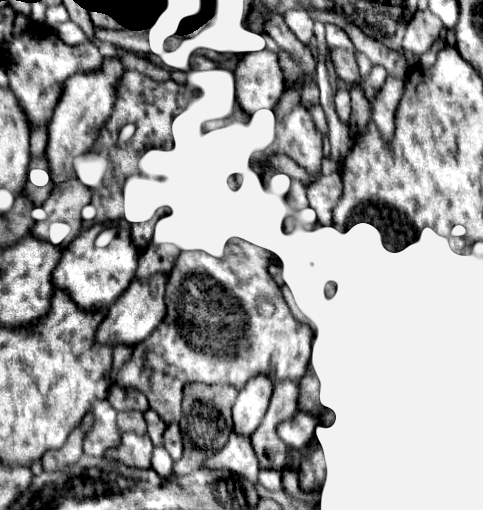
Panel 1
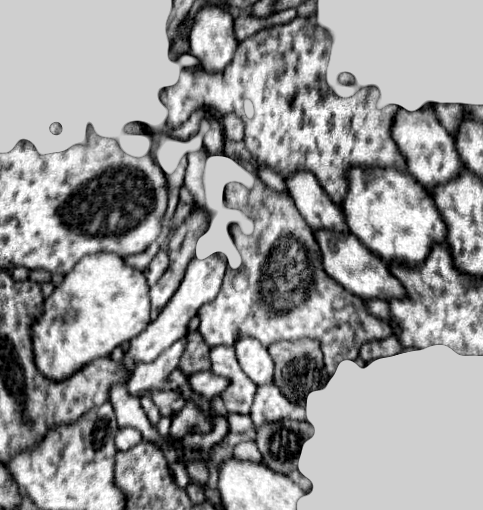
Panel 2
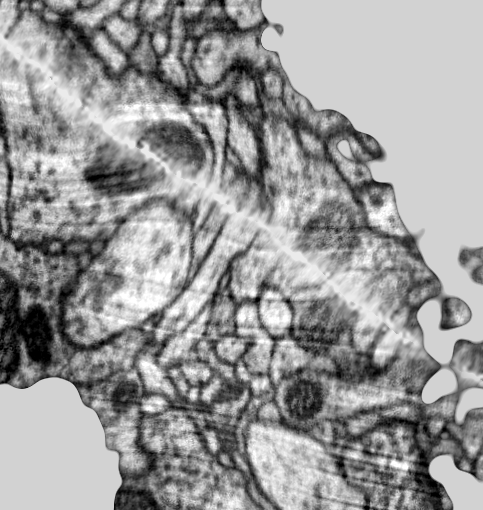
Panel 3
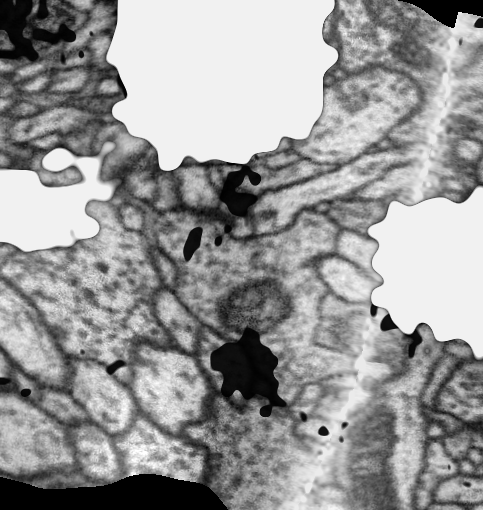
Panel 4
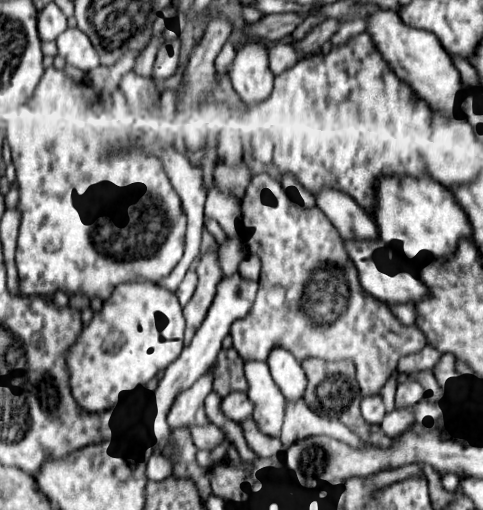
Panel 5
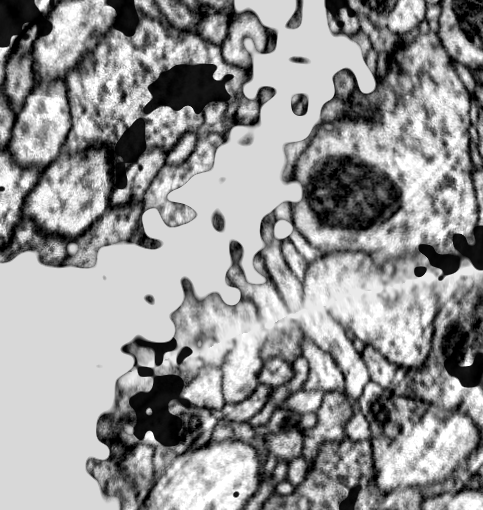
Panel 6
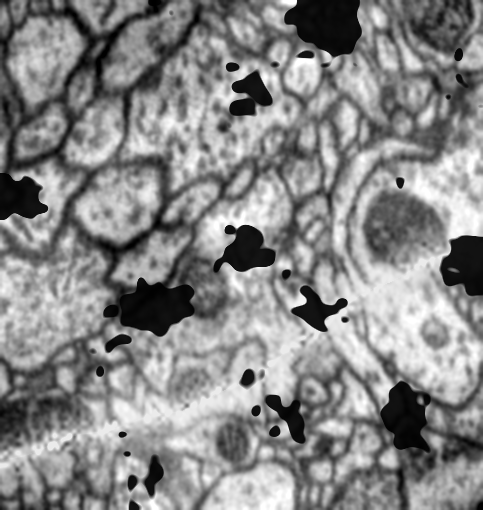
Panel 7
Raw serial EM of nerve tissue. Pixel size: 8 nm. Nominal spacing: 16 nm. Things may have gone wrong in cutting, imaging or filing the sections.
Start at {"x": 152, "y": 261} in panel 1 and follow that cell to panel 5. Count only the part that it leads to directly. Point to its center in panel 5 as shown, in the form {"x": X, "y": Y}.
{"x": 349, "y": 221}

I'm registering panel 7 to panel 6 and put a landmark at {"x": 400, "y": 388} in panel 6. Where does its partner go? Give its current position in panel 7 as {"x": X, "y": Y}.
{"x": 437, "y": 423}

